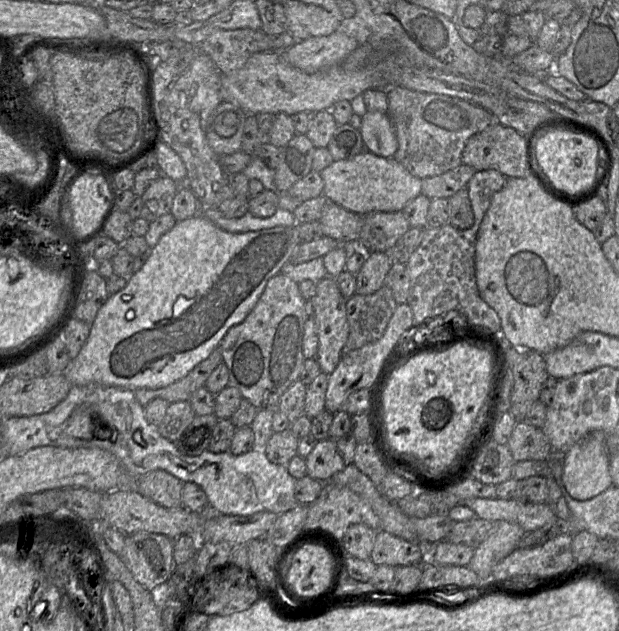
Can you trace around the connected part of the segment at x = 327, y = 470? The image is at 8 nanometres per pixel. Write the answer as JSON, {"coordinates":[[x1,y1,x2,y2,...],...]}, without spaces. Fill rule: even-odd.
{"coordinates":[[323,439,305,458,307,475,323,483,327,483,333,475,346,466,336,446,337,439]]}

